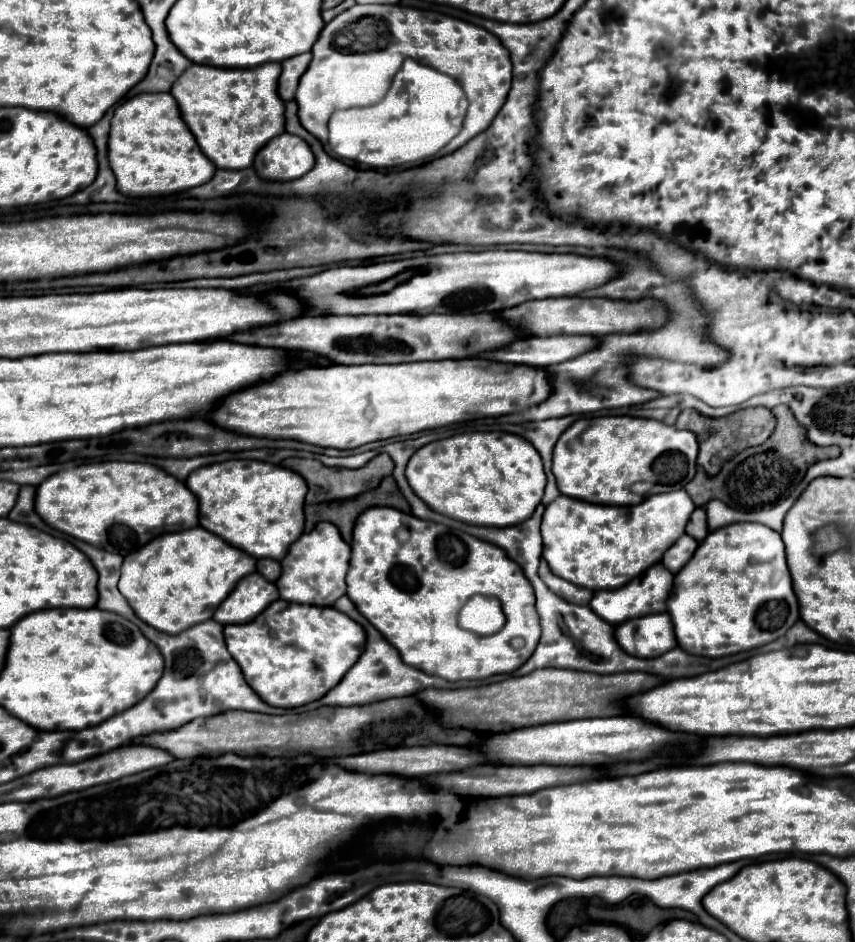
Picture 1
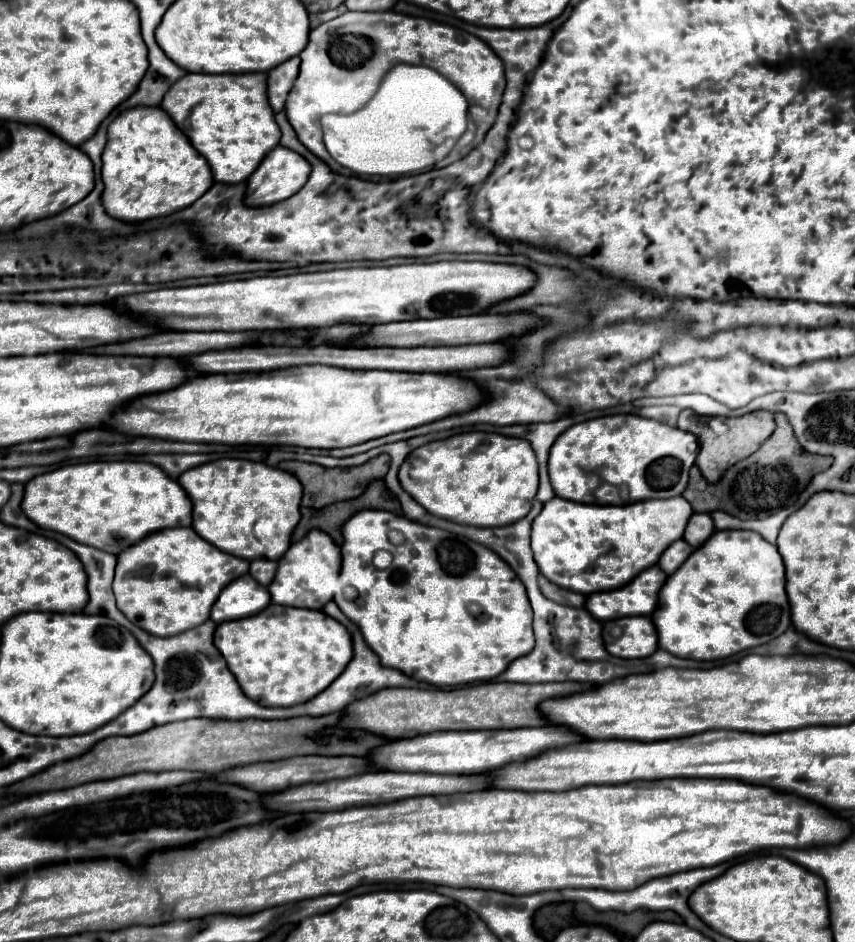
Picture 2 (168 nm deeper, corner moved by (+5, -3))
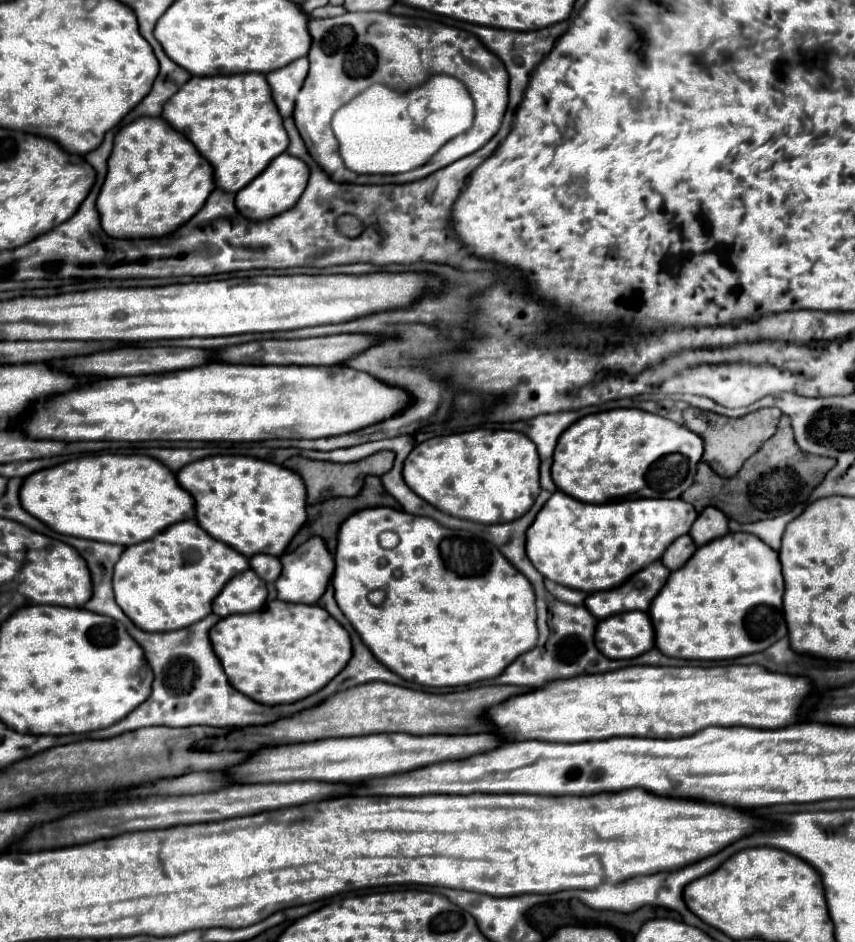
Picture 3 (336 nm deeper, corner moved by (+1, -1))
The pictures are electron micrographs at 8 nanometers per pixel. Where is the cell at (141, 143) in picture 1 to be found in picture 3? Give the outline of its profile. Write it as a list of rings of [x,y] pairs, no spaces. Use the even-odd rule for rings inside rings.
[[[137,118],[115,134],[113,152],[107,162],[107,176],[97,196],[97,210],[103,230],[113,238],[161,238],[189,222],[215,190],[209,162],[197,154],[197,148],[177,130],[171,130],[163,118]]]

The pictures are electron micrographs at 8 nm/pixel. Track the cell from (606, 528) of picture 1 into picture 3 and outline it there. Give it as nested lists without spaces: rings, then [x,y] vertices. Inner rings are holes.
[[[553,492],[553,496],[539,510],[535,522],[527,530],[527,556],[543,578],[549,578],[561,586],[583,590],[583,592],[599,592],[621,586],[629,576],[647,564],[659,560],[665,548],[679,536],[687,534],[691,524],[695,522],[695,508],[677,498],[677,500],[655,500],[655,498],[637,498],[637,500],[621,500],[609,504],[585,504],[563,492]]]

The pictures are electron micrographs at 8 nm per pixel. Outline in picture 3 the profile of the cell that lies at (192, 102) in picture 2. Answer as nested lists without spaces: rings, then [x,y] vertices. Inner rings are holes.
[[[261,74],[191,78],[169,98],[161,118],[195,144],[213,166],[215,188],[223,192],[239,192],[289,146],[283,118],[271,98],[267,78]]]

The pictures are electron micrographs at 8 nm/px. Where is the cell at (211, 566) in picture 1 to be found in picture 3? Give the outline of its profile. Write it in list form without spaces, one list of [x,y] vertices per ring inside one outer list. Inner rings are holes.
[[[197,520],[177,522],[177,526],[169,526],[169,530],[163,530],[161,534],[139,542],[135,546],[125,548],[119,562],[115,564],[113,572],[113,590],[115,600],[119,608],[129,616],[129,620],[145,630],[145,632],[169,632],[179,630],[185,626],[191,626],[193,622],[199,622],[207,614],[211,614],[213,598],[221,592],[221,588],[237,574],[245,572],[249,568],[249,558],[233,550],[231,546],[225,546],[223,542],[209,536]]]

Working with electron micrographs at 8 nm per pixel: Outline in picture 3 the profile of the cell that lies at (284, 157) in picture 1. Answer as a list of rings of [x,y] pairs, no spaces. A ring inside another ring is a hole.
[[[287,152],[279,154],[253,182],[249,182],[249,186],[245,186],[243,190],[235,194],[235,206],[239,214],[245,216],[247,220],[267,220],[267,218],[279,216],[281,212],[297,204],[297,200],[301,198],[307,186],[307,180],[309,180],[309,172],[307,172],[305,162],[301,162],[299,158]]]

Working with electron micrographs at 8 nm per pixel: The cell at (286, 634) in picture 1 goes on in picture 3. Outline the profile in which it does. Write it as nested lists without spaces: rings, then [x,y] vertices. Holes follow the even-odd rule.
[[[267,602],[259,612],[231,614],[209,630],[211,646],[235,690],[261,704],[285,704],[321,690],[351,658],[347,630],[321,606]]]

